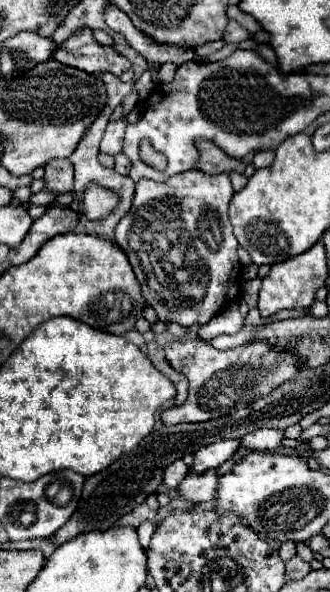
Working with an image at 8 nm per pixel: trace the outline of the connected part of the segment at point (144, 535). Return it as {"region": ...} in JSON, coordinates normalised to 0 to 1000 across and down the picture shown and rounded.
{"region":[[[427,885],[421,892],[415,892],[415,902],[421,902],[421,916],[427,916],[427,922],[445,929],[445,922],[452,922],[452,916],[458,916],[458,905],[464,905],[464,899],[470,899],[470,889],[464,885]]]}

